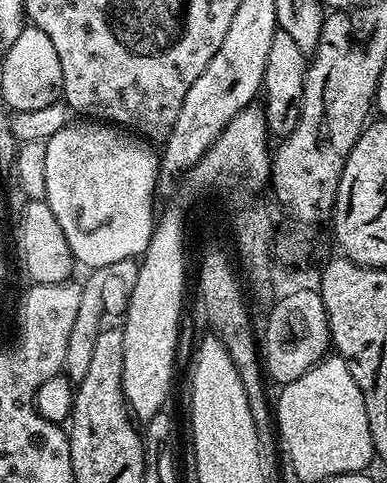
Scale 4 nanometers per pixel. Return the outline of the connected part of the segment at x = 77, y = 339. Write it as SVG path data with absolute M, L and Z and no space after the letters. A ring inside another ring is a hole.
M133 258L118 259L118 263L106 263L106 267L98 267L91 270L88 278L80 285L80 302L78 303L78 319L74 319L74 328L70 330L70 343L66 343L66 359L63 372L69 381L78 383L86 379L86 370L90 368L90 354L94 351L94 343L98 339L100 330L105 328L104 316L107 313L123 314L128 307L128 300L134 291L134 283L138 283L139 264Z

